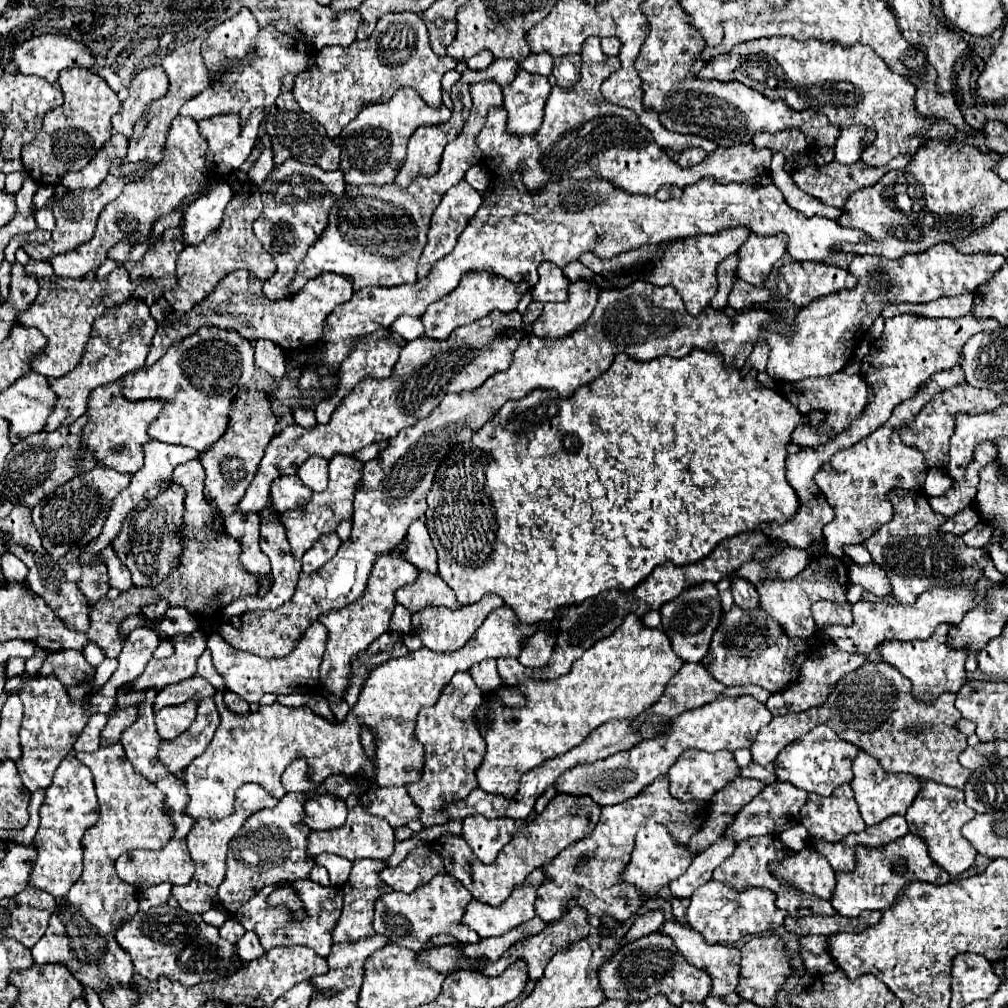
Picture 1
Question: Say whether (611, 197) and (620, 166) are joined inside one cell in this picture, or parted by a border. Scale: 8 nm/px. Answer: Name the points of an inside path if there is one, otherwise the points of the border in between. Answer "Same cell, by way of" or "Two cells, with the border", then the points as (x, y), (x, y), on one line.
Two cells, with the border (560, 181), (564, 179), (580, 181), (603, 179), (612, 182), (617, 188), (622, 188), (632, 195), (655, 195)

